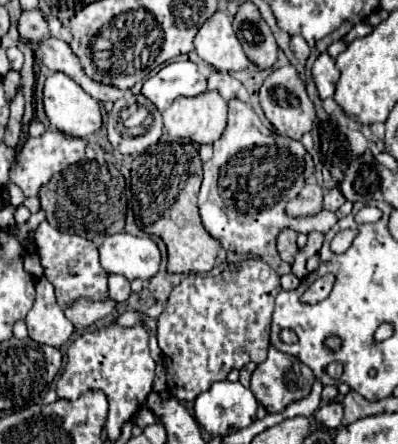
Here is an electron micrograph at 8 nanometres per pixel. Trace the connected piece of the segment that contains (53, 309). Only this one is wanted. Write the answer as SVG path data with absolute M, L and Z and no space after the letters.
M39 278L37 282L37 298L25 318L25 324L31 340L53 348L63 346L75 330L57 304L53 284L47 278Z

